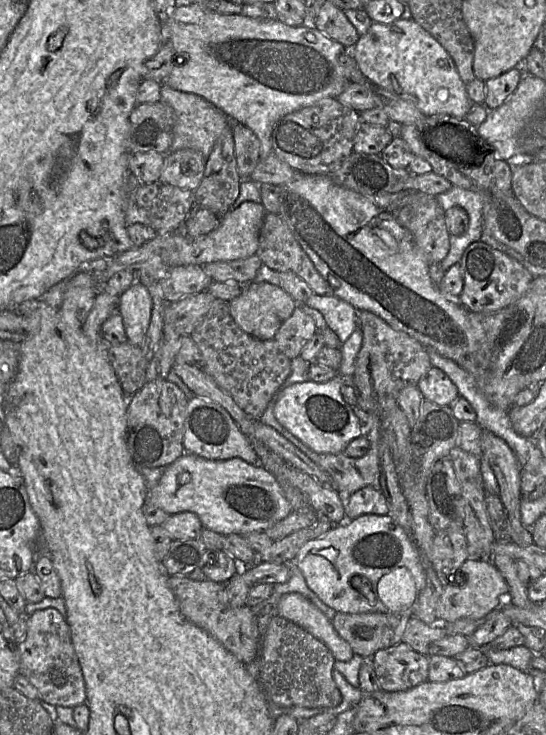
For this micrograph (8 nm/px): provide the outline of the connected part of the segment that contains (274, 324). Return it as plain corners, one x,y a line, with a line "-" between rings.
251,282
241,295
229,302
235,323
248,335
265,341
273,339
282,323
294,312
296,301
280,286
268,282

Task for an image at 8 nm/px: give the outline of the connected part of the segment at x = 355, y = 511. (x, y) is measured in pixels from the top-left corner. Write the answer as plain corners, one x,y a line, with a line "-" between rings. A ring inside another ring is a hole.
366,486
345,498
345,514
348,520
362,515
389,515
389,507
381,489

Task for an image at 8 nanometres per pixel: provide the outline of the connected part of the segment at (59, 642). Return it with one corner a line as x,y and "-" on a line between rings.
46,608
33,612
27,621
26,634
18,643
20,674
37,690
40,702
52,706
74,708
86,701
85,682
81,667
71,639
70,627
66,618
54,608

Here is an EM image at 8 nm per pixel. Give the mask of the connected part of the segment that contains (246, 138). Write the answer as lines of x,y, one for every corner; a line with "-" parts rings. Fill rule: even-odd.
235,123
232,127
237,171
242,179
249,179
260,161
260,141
247,126

